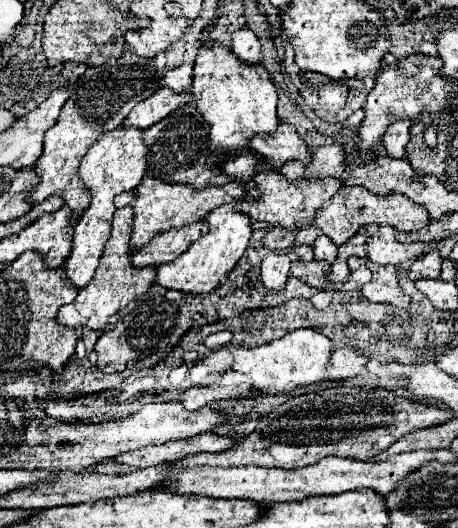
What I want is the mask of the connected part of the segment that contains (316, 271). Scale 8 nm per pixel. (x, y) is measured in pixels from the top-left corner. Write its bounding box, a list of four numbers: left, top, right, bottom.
[290,260,332,290]

